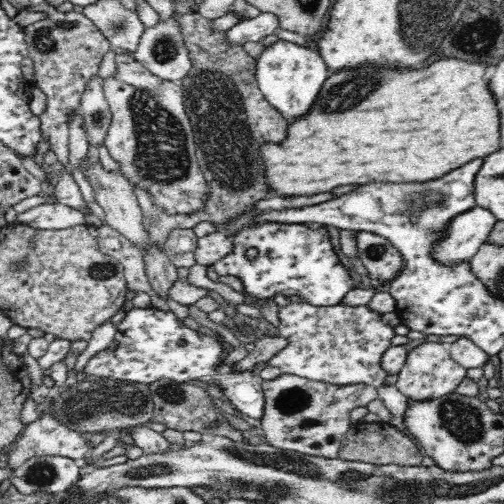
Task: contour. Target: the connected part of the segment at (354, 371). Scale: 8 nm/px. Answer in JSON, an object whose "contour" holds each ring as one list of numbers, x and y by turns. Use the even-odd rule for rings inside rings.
{"contour":[[291,303,287,307,280,308,279,327,281,336,288,339,290,343,284,349,274,354,267,364,278,366,284,374,298,375,310,380,326,381,334,384,349,385,356,383,369,384,378,389,378,398,382,400,388,409,390,417,386,424,394,426,398,432,405,432,403,412,406,408,408,398,404,396,395,386,382,385,382,381,387,376,381,369,382,353,391,348,391,339,395,336,393,328,384,325,380,321,380,315,370,311,365,306,342,306,341,304,332,306,312,306,310,303]]}

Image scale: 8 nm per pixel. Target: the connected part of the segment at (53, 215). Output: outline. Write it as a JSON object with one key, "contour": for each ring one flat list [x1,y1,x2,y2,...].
{"contour":[[42,204,22,215,17,222,36,230,66,230,74,226,86,225,86,216,74,208,62,204]]}

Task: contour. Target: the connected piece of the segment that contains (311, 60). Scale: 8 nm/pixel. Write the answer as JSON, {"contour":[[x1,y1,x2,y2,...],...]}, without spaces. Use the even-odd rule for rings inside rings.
{"contour":[[282,39,265,46,260,55,253,59,253,68,260,92,287,121,301,117,310,108,324,81,329,77,327,66,318,51,308,45]]}

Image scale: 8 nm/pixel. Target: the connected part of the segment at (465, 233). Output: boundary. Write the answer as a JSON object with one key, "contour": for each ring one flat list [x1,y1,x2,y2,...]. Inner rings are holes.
{"contour":[[478,206,450,218,444,236,429,250,432,261,444,269,470,263,488,240,496,222,494,215]]}

